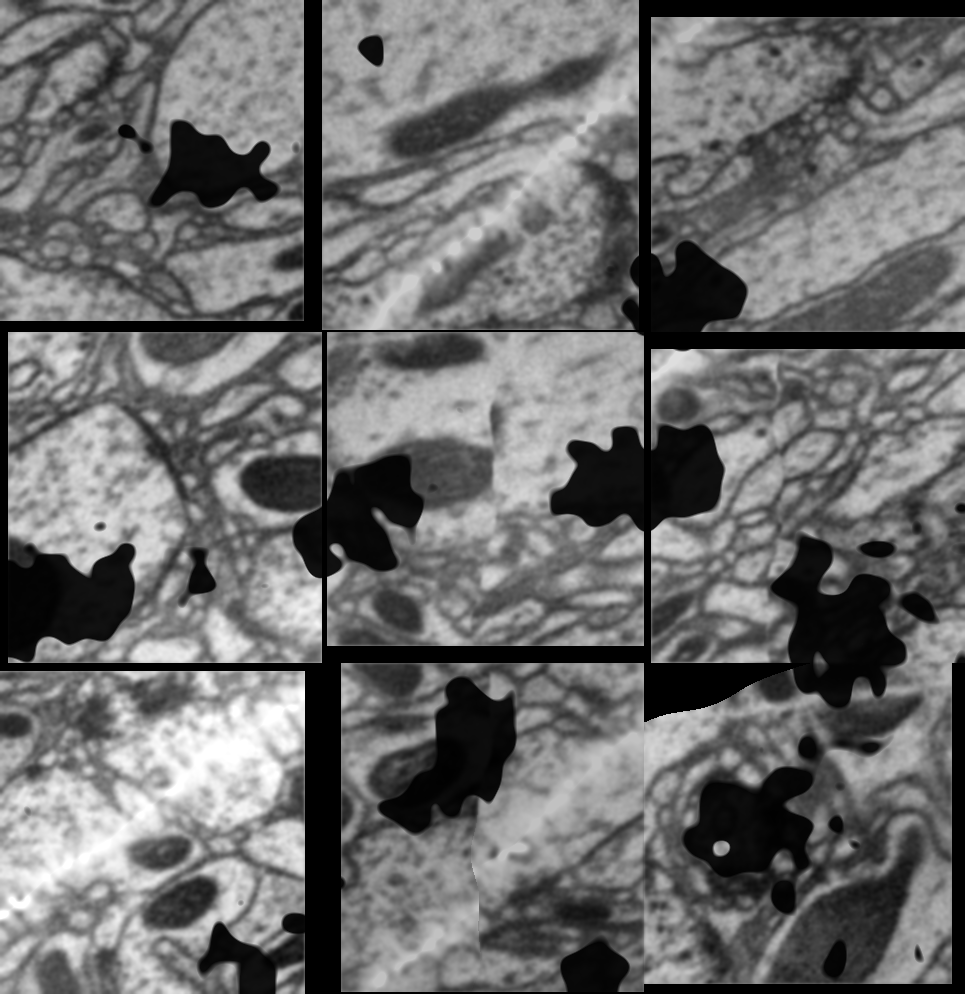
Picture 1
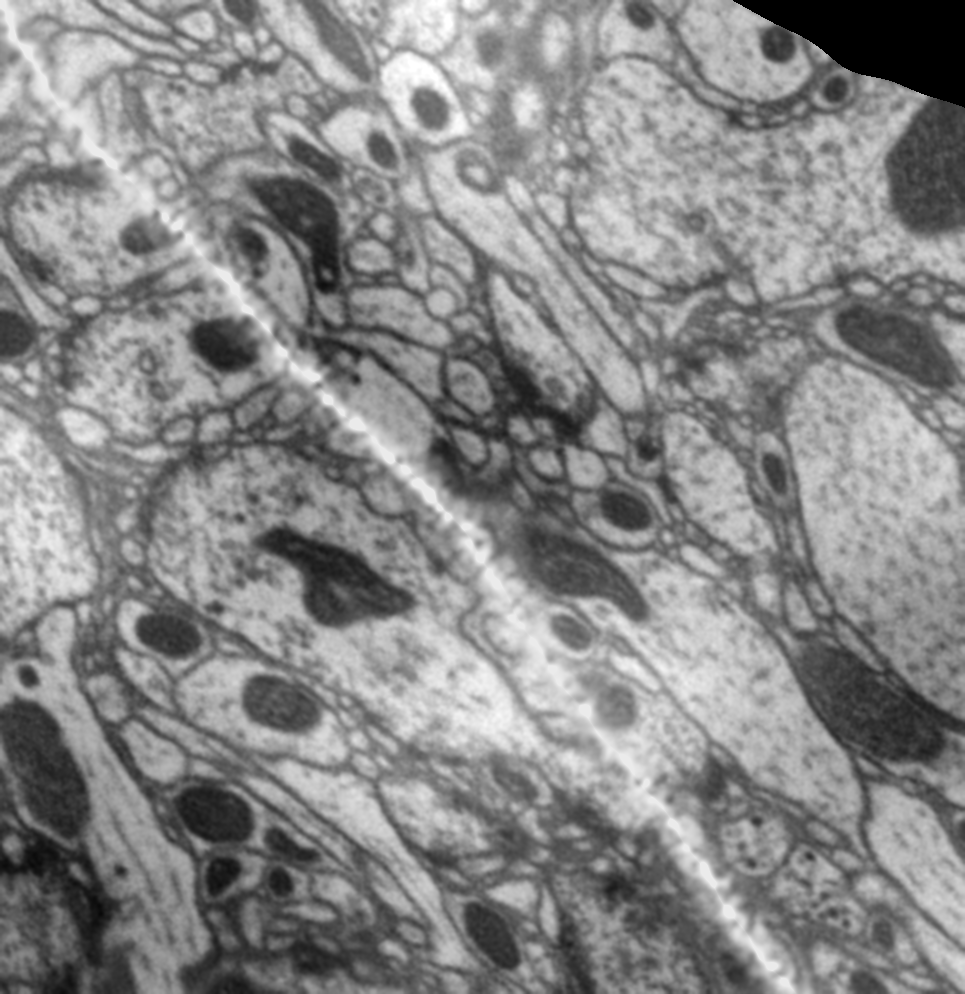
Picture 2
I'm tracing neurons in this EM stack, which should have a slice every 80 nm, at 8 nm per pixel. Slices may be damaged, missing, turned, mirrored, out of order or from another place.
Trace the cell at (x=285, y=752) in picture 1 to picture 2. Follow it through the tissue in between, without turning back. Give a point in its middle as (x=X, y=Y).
(x=248, y=415)

